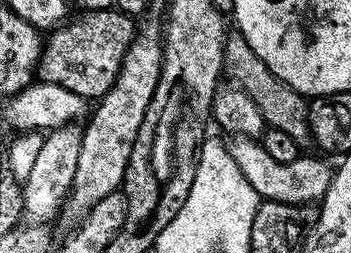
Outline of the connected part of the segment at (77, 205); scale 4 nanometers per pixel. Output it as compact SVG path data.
M150 19L146 25L141 26L135 41L131 43L123 65L120 67L116 83L95 104L96 112L88 124L83 124L82 153L78 153L78 169L74 173L72 190L68 193L63 207L58 214L58 223L65 227L65 232L71 233L80 226L80 222L110 193L121 190L126 173L126 165L130 161L130 149L134 149L134 137L138 137L138 128L142 125L142 117L146 117L146 109L154 97L154 89L158 85L158 77L161 73L161 61L163 59L162 25L158 20Z

